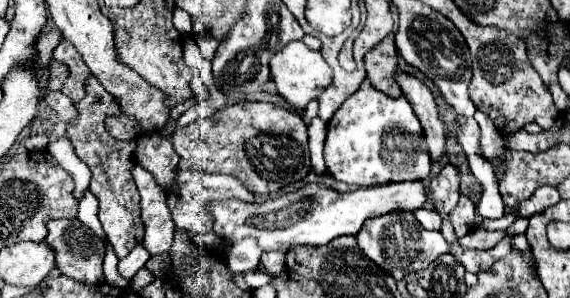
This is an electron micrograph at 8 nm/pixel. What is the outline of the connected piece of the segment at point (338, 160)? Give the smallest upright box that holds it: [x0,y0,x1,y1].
[325,80,431,186]

